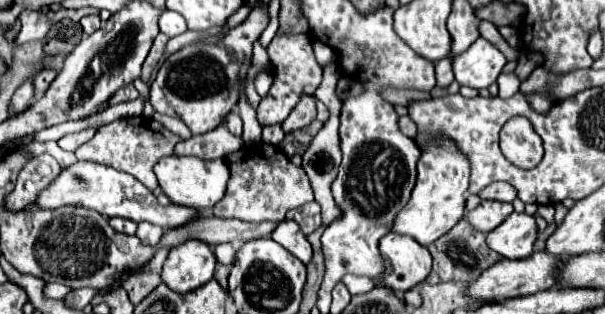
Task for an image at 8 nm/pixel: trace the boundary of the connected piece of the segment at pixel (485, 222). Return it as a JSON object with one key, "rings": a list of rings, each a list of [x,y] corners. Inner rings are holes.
{"rings":[[[486,200],[480,202],[472,212],[466,214],[468,222],[480,230],[480,232],[490,232],[496,226],[500,226],[500,222],[510,216],[510,212],[514,212],[512,204],[504,204],[504,202],[494,202],[494,200]]]}

